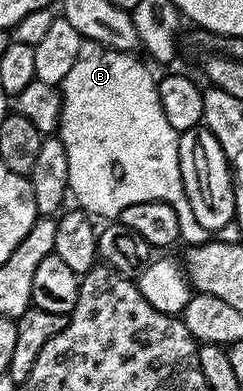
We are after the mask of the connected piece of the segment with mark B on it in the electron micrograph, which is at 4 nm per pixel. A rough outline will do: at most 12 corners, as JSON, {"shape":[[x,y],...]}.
{"shape":[[93,40],[62,91],[68,187],[93,217],[166,202],[197,231],[180,137],[139,55]]}

